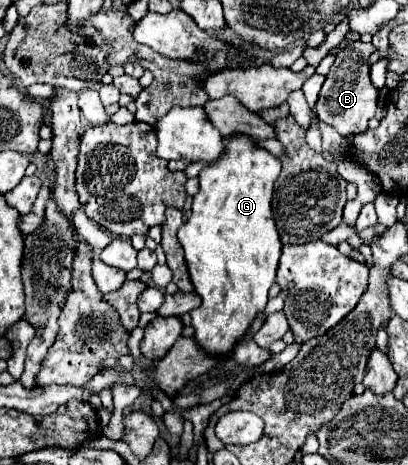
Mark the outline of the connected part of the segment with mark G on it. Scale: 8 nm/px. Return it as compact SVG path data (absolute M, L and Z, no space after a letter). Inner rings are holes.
M233 135L233 137L229 139L227 147L225 147L223 157L221 157L215 165L203 169L203 173L199 175L199 185L201 185L201 189L199 189L199 193L193 197L191 217L189 217L189 221L177 231L177 239L179 239L179 243L181 243L183 251L185 251L185 263L187 263L187 269L189 269L189 279L191 279L191 283L193 283L193 291L201 297L201 307L197 307L197 309L193 309L193 311L189 313L189 315L191 315L191 325L193 325L193 329L195 329L193 339L195 339L195 343L199 343L199 347L201 347L207 355L211 355L211 357L231 357L233 347L237 345L237 341L249 331L249 327L251 327L251 323L255 321L255 317L257 317L259 313L263 313L263 309L265 309L265 305L267 305L267 291L269 291L269 287L275 283L275 271L277 271L277 263L279 263L279 255L281 255L281 239L279 239L279 235L277 235L277 227L275 227L273 213L271 213L273 183L275 183L275 179L279 177L279 171L281 171L281 163L279 163L277 157L273 157L273 155L271 155L269 151L265 151L265 149L259 149L259 147L255 145L255 141L247 139L247 135Z

